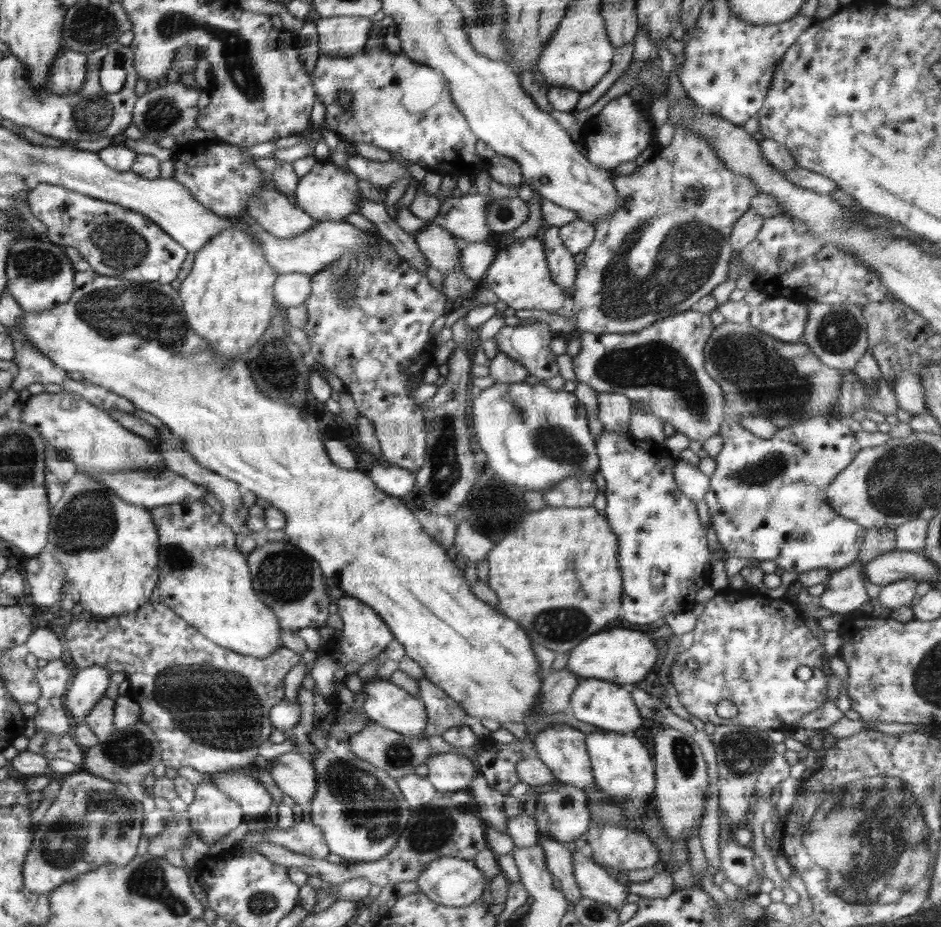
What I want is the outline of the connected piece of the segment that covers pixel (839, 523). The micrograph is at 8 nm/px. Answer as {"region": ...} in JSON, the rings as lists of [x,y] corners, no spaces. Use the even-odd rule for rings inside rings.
{"region":[[[729,414],[721,424],[719,435],[722,437],[723,447],[720,449],[718,455],[714,457],[716,469],[710,477],[709,489],[708,492],[704,494],[703,501],[708,505],[712,527],[716,532],[721,548],[726,550],[726,556],[730,558],[733,556],[734,558],[756,558],[756,560],[759,561],[774,560],[777,566],[780,566],[780,568],[783,568],[785,571],[797,573],[803,573],[812,569],[828,569],[830,572],[834,573],[838,572],[838,570],[845,569],[856,560],[862,546],[866,529],[860,526],[856,521],[844,518],[841,514],[836,513],[836,511],[832,509],[832,505],[830,505],[828,499],[826,499],[828,498],[826,490],[828,490],[830,483],[838,477],[839,473],[842,473],[842,470],[846,469],[846,466],[849,466],[852,459],[858,454],[858,451],[862,449],[858,446],[858,442],[856,442],[852,429],[849,427],[849,422],[846,423],[829,414],[818,415],[778,429],[772,438],[761,438],[750,432],[750,430],[742,427],[735,415]]]}

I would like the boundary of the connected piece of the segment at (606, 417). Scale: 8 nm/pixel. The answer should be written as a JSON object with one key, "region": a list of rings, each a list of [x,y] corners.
{"region":[[[598,393],[598,407],[600,409],[598,418],[605,430],[620,432],[620,434],[630,433],[630,416],[636,405],[625,395]]]}

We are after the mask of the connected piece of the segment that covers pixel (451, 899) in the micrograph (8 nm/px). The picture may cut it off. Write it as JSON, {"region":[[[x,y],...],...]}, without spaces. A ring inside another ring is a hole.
{"region":[[[440,857],[432,860],[419,875],[419,893],[423,893],[430,900],[444,906],[459,907],[466,906],[482,898],[486,883],[482,872],[478,870],[473,860],[454,857]]]}

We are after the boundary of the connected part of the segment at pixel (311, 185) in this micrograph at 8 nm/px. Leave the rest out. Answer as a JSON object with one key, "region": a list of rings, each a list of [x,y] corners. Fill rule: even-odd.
{"region":[[[330,159],[316,161],[312,170],[300,178],[291,199],[297,207],[315,218],[316,221],[342,222],[346,220],[346,216],[358,214],[358,202],[363,200],[358,191],[358,180],[358,175],[348,167],[337,166]]]}

